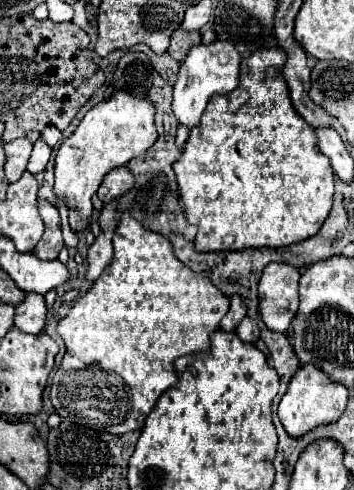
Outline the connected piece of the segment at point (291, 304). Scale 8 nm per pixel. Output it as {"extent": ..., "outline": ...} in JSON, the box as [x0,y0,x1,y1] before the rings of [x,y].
{"extent":[259,263,299,333],"outline":[[[269,263],[259,281],[259,313],[271,331],[285,333],[299,307],[299,269]]]}

